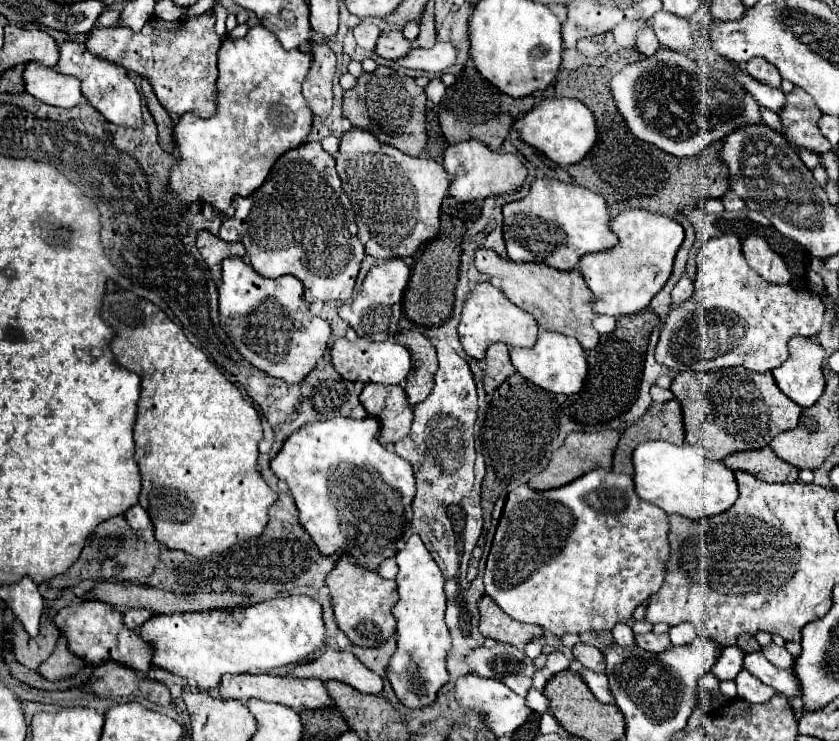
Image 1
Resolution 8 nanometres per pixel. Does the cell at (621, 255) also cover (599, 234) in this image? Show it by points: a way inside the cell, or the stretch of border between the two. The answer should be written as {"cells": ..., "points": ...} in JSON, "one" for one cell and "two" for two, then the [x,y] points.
{"cells":"two","points":[[577,269],[577,265],[585,255],[602,253],[617,246],[619,242],[618,235],[614,234],[610,228],[610,222],[613,220],[613,217]]}

